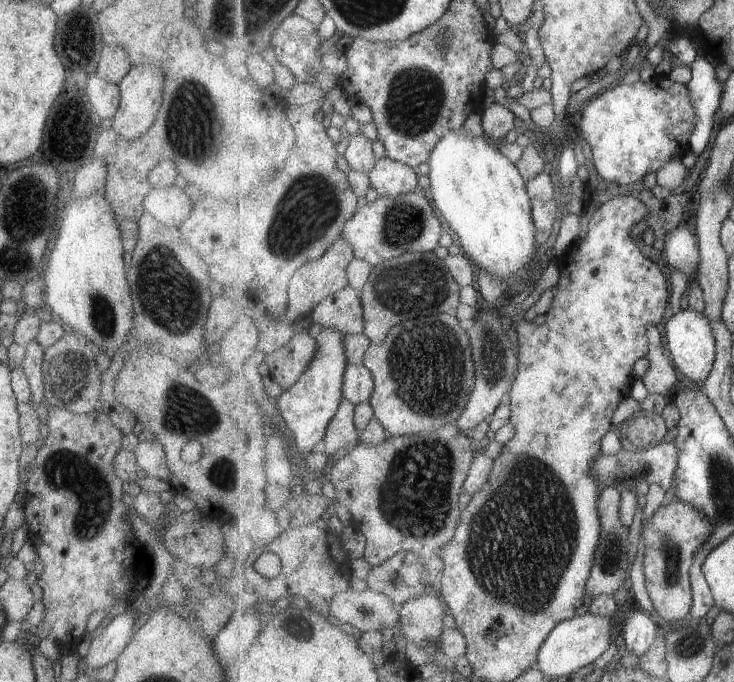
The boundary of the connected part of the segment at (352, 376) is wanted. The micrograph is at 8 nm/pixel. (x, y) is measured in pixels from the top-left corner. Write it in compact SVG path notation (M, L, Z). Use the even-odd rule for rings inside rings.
M365 364L350 365L347 368L344 392L349 401L357 405L371 401L376 387L375 373Z

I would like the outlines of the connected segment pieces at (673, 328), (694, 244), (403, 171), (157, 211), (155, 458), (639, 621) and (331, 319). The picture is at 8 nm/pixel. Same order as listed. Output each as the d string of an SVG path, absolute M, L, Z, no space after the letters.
M692 308L681 310L673 315L665 326L667 346L681 377L699 386L703 385L715 367L718 354L718 343L711 318L704 312Z
M677 226L669 235L664 248L670 267L683 270L696 280L703 260L699 237L696 238L696 234L692 234L688 228Z
M388 156L380 159L370 174L380 196L407 195L421 190L420 172L413 166Z
M176 186L160 190L151 187L143 205L146 212L169 227L179 228L193 211L190 196Z
M156 438L139 441L133 453L137 456L137 463L146 475L168 481L170 469L167 465L165 448Z
M642 610L627 614L621 640L630 653L644 656L657 642L658 624Z
M351 284L328 297L312 315L314 322L326 327L340 329L344 334L363 335L367 331L363 290L354 288Z

